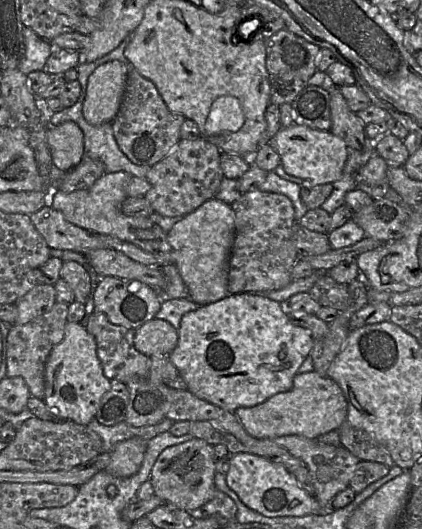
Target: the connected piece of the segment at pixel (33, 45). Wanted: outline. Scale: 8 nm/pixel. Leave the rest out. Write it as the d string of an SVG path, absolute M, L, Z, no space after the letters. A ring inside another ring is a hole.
M26 26L23 28L23 36L26 50L18 69L25 75L43 70L47 59L54 50L53 45Z

